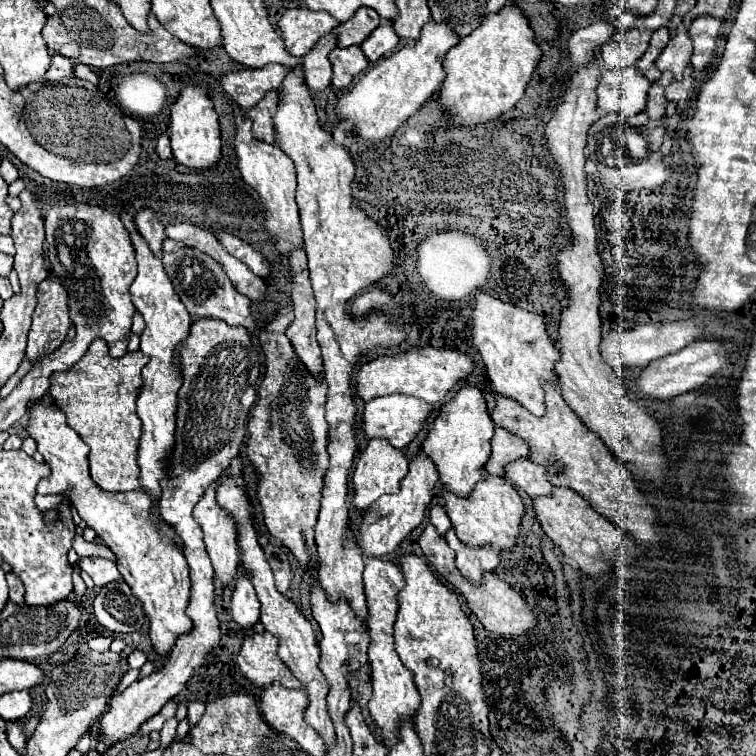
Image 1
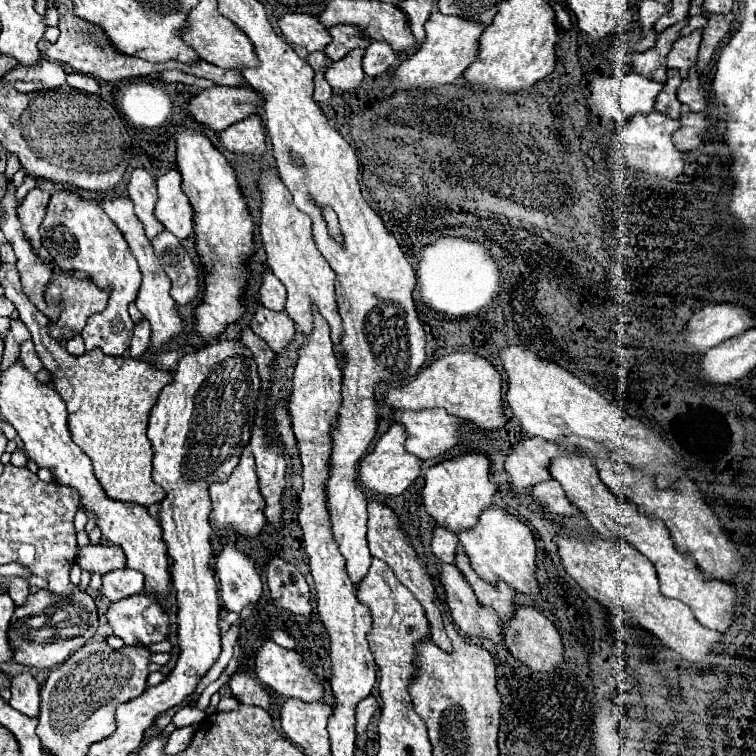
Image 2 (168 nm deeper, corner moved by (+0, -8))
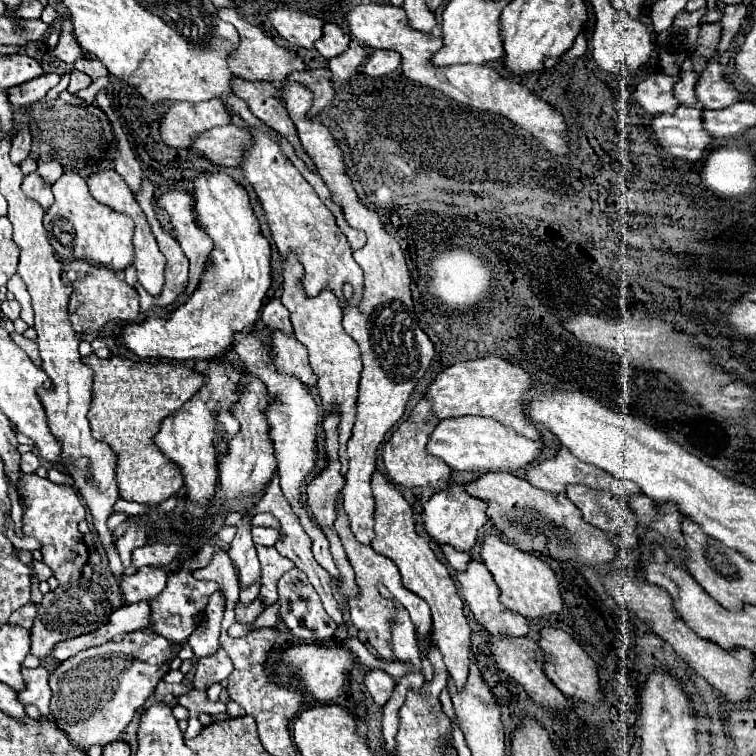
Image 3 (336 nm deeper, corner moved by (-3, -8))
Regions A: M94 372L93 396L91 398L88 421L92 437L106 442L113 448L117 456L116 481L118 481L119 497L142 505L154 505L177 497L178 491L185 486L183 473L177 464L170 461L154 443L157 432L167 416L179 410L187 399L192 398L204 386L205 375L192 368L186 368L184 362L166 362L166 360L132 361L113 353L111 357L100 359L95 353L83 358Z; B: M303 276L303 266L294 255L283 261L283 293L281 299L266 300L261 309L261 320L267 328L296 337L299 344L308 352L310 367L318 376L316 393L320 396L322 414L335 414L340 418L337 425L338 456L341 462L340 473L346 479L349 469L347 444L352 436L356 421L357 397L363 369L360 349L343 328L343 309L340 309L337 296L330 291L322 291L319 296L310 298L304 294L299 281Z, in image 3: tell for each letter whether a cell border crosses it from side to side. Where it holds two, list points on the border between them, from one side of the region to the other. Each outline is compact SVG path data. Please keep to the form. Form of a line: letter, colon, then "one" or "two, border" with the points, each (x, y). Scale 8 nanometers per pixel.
A: one
B: two, border (281, 299), (281, 303), (289, 312), (295, 336)

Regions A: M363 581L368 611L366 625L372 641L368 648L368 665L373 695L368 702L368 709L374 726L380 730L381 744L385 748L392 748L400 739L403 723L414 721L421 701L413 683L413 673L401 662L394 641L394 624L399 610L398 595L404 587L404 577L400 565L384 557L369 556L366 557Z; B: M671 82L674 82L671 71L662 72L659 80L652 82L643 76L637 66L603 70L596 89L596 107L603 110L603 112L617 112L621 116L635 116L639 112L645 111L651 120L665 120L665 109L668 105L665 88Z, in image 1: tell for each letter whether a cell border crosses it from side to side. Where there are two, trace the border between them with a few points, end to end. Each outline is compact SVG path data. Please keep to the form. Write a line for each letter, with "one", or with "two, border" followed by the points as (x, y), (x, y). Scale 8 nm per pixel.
A: one
B: two, border (652, 82), (647, 91), (645, 110)

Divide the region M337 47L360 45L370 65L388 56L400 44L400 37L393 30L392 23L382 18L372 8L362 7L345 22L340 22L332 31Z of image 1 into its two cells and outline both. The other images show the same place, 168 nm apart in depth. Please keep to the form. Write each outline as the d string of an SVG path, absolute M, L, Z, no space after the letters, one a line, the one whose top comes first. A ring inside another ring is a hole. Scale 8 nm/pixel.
M362 7L345 22L340 22L332 31L335 33L337 47L361 45L371 32L380 26L382 18L372 8Z
M388 21L380 22L380 26L367 36L366 40L360 45L365 57L370 65L388 56L400 44L400 37L393 30L392 23Z

